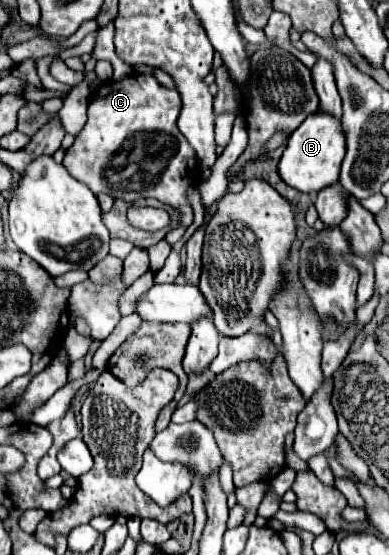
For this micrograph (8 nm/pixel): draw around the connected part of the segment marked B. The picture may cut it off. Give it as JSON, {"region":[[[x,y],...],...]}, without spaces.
{"region":[[[318,112],[314,116],[308,116],[290,134],[290,138],[286,142],[286,150],[280,158],[278,174],[288,186],[292,186],[300,192],[316,194],[316,192],[324,190],[326,186],[332,186],[338,182],[342,158],[344,158],[344,136],[340,134],[340,122],[332,122],[332,118]]]}

